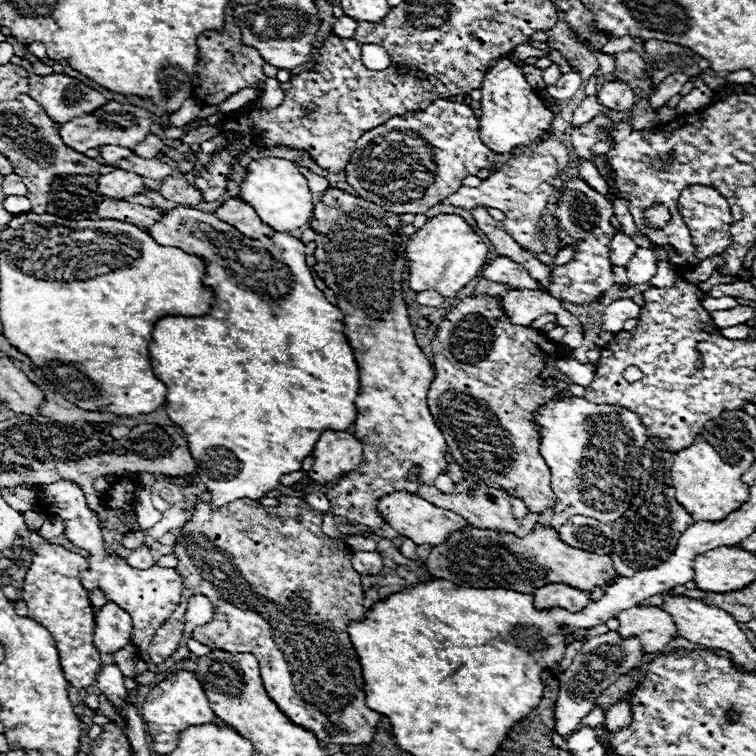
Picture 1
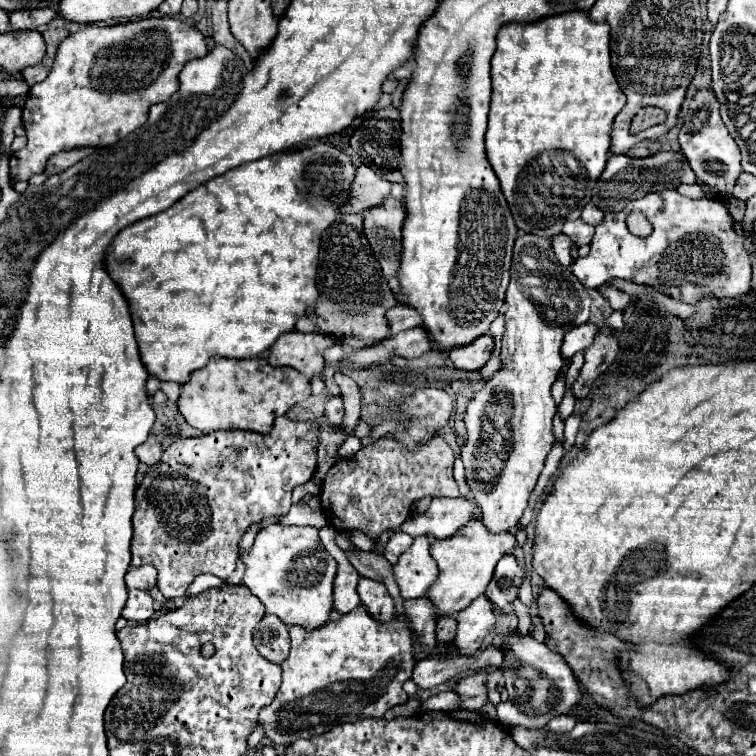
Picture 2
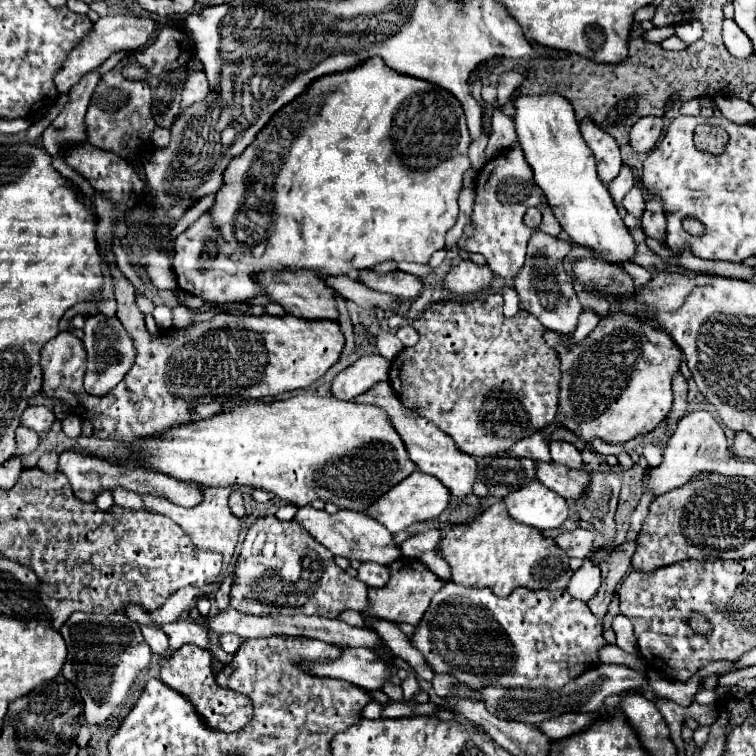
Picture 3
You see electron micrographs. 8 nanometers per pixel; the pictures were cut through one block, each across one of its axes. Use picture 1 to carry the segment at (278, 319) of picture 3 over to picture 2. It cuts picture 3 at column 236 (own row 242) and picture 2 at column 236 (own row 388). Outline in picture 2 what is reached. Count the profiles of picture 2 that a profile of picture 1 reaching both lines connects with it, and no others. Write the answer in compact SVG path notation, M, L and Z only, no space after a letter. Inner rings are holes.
M212 358L204 368L198 368L182 386L178 410L186 422L200 432L216 430L252 430L266 434L276 416L286 414L292 406L310 396L310 380L292 368L274 368L264 358L232 360Z

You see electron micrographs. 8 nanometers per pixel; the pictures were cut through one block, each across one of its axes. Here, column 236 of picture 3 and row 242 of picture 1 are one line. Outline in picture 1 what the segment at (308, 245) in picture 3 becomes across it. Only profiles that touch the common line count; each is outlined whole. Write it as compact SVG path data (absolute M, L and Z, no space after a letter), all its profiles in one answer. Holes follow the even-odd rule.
M178 206L178 208L170 208L164 212L162 220L158 220L156 224L152 224L148 230L148 234L152 234L154 242L158 242L160 246L174 246L180 248L188 254L200 256L206 262L206 276L204 276L204 286L212 288L214 292L214 300L218 302L218 308L226 308L226 311L217 311L212 309L206 316L164 316L154 324L152 330L152 344L150 344L150 362L152 362L152 370L156 374L156 378L160 378L166 388L166 412L170 416L172 422L176 422L188 436L188 448L198 464L198 476L200 480L208 486L210 494L212 494L212 506L220 508L228 502L234 502L238 498L262 498L266 496L266 492L274 490L280 484L280 476L282 474L290 474L290 472L298 472L302 466L302 460L312 454L320 432L328 430L348 430L350 424L354 424L356 420L356 396L358 396L358 364L354 360L354 352L342 332L344 328L344 314L340 312L340 308L332 306L326 296L322 294L322 290L316 288L314 284L314 276L312 270L306 266L306 254L304 254L304 242L286 234L286 232L276 232L274 238L262 238L262 240L252 240L242 236L234 226L218 220L214 214L206 214L200 212L196 208L188 208L188 206ZM228 240L232 240L232 260L228 260Z

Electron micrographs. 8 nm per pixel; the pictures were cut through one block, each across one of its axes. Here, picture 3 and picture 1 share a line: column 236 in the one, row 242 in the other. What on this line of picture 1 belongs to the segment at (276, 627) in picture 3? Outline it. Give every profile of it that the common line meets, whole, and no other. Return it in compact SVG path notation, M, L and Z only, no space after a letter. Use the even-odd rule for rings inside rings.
M622 232L616 234L612 238L612 242L610 242L610 258L612 258L612 264L614 266L626 266L628 260L632 258L632 254L636 254L636 250L638 250L638 246L636 246L636 242L630 236L626 236Z

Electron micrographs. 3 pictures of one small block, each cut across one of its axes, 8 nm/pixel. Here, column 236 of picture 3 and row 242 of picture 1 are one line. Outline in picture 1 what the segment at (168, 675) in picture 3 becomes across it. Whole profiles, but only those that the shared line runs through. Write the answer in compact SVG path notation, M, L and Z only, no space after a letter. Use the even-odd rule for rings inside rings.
M706 186L686 188L680 194L678 210L686 222L686 226L690 228L690 234L692 234L692 240L696 246L698 262L702 262L704 258L710 258L710 256L718 256L730 246L730 242L732 242L730 208L728 208L728 202L714 188L706 188Z

